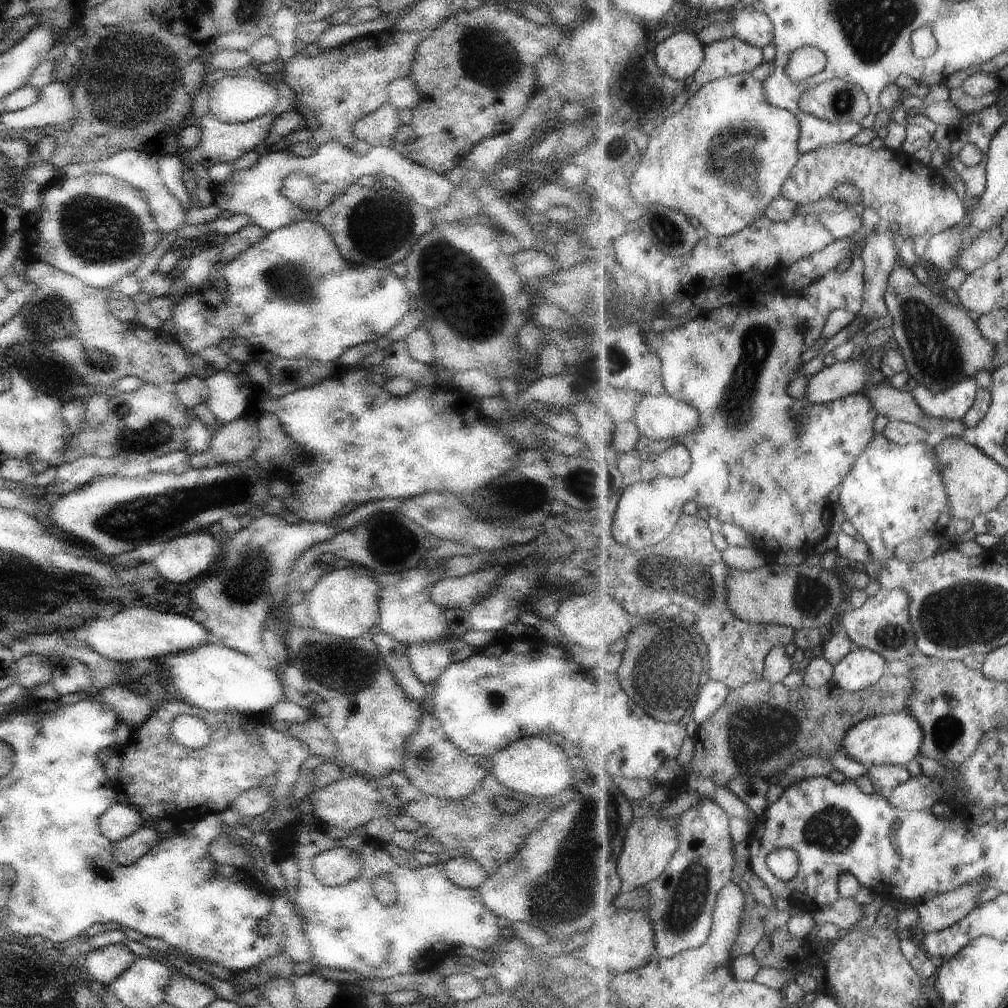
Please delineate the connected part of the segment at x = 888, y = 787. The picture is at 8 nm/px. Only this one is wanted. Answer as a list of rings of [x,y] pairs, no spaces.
[[[880,764],[872,765],[868,772],[877,793],[888,797],[901,785],[910,782],[913,778],[908,765]]]

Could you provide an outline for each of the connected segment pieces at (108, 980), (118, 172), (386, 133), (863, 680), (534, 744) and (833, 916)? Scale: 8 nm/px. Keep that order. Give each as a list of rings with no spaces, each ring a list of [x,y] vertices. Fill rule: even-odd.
[[[123,943],[92,949],[85,957],[83,964],[94,980],[109,986],[121,974],[124,974],[139,956]]]
[[[126,149],[110,158],[103,158],[99,161],[83,162],[74,165],[68,165],[58,170],[59,176],[62,178],[79,177],[80,175],[104,173],[110,174],[113,177],[127,180],[130,184],[141,189],[148,199],[149,207],[151,208],[154,220],[157,222],[159,229],[165,234],[172,232],[174,228],[180,228],[186,220],[185,208],[180,204],[180,201],[168,190],[160,176],[159,155],[148,154],[144,151],[134,149]]]
[[[388,102],[373,113],[361,118],[354,125],[354,134],[361,141],[366,141],[371,147],[384,145],[393,147],[396,135],[402,123],[399,110]]]
[[[857,647],[835,666],[834,684],[852,692],[866,691],[887,674],[888,660],[874,650]]]
[[[531,736],[520,738],[494,756],[492,773],[501,784],[512,791],[517,791],[537,798],[554,797],[571,787],[579,767],[576,762],[570,764],[568,756],[556,746],[552,736]]]
[[[840,898],[832,905],[819,908],[813,913],[817,924],[822,928],[827,923],[836,924],[843,932],[848,932],[854,926],[862,925],[864,905],[858,904],[853,898]]]

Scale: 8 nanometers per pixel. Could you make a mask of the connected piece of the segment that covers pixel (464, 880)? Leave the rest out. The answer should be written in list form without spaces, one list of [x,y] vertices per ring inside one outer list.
[[[452,857],[445,862],[445,872],[453,884],[470,889],[479,889],[487,878],[482,866],[469,857]]]

